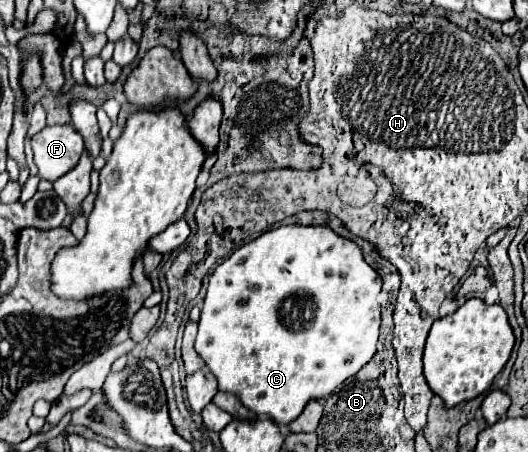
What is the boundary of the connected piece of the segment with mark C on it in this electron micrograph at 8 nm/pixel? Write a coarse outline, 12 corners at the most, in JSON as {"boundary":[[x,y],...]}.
{"boundary":[[328,226],[212,272],[196,352],[286,436],[376,354],[382,276]]}

